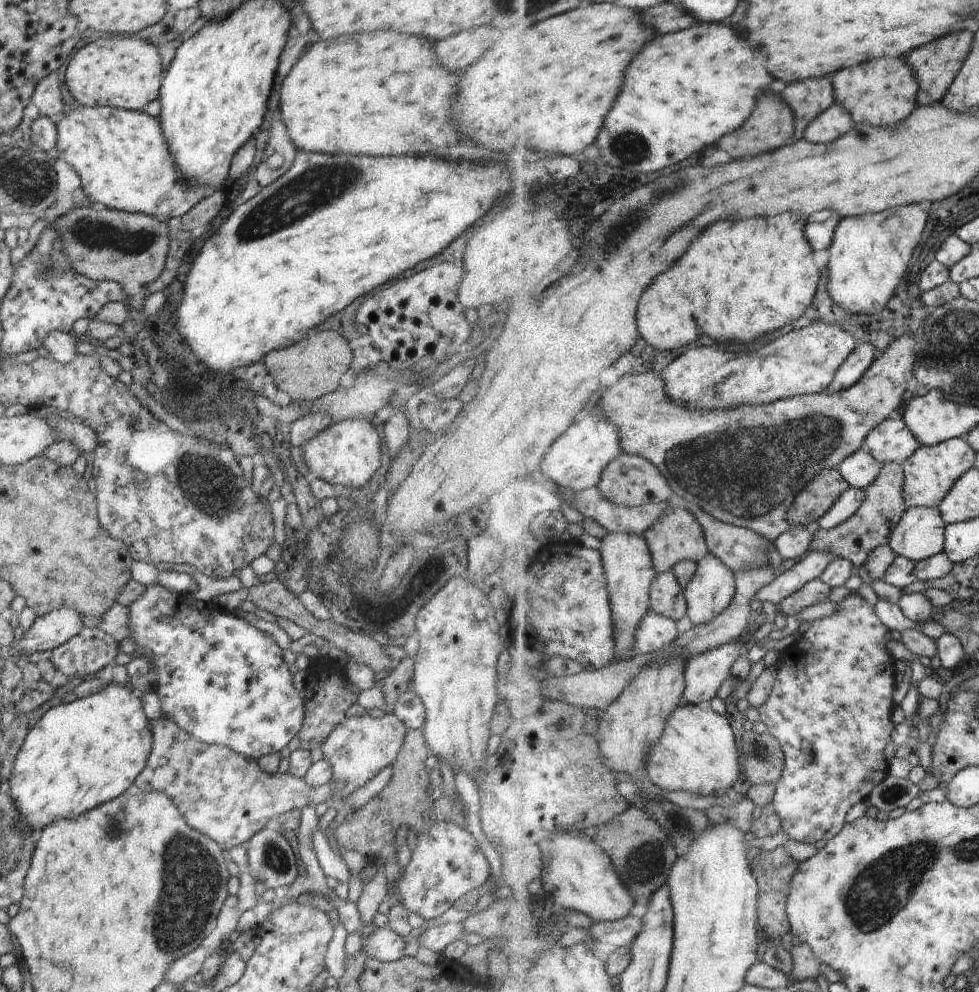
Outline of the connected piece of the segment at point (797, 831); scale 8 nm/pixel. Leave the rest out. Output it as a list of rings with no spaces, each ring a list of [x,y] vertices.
[[[856,591],[852,592],[850,597],[845,598],[841,603],[839,603],[839,611],[837,615],[831,616],[830,618],[818,619],[815,621],[812,626],[803,634],[802,640],[798,640],[794,644],[790,645],[785,649],[783,655],[781,656],[781,660],[778,662],[778,678],[777,682],[770,694],[770,698],[758,709],[760,712],[760,719],[768,726],[769,731],[766,733],[760,733],[758,731],[746,731],[743,734],[743,747],[742,747],[742,762],[744,768],[744,774],[746,774],[752,784],[774,784],[777,785],[776,793],[774,795],[774,810],[776,814],[782,819],[783,830],[786,831],[792,839],[798,840],[800,842],[810,842],[812,844],[822,845],[831,841],[833,838],[836,838],[838,834],[845,829],[845,826],[848,825],[848,814],[850,814],[850,810],[856,806],[856,804],[860,804],[860,802],[864,802],[867,798],[870,798],[871,794],[874,792],[874,789],[877,788],[878,785],[881,785],[889,777],[889,772],[891,770],[890,759],[886,756],[886,748],[888,748],[888,744],[892,742],[892,734],[894,734],[894,730],[896,730],[896,724],[893,721],[893,710],[896,707],[896,700],[894,700],[894,694],[896,694],[897,687],[897,674],[899,672],[897,668],[897,660],[892,657],[890,654],[890,650],[888,650],[888,632],[891,630],[886,626],[886,623],[881,619],[881,616],[877,613],[875,606],[872,604],[868,604],[862,596]]]

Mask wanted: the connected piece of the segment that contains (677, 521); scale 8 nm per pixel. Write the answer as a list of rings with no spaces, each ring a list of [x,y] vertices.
[[[679,500],[670,503],[669,510],[650,530],[645,532],[650,550],[653,552],[654,562],[658,574],[674,571],[677,564],[682,561],[696,561],[698,563],[711,552],[707,534],[697,516],[690,512]]]

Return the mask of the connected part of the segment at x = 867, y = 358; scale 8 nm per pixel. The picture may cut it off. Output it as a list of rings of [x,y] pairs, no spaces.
[[[860,342],[858,348],[849,356],[845,364],[841,366],[827,392],[836,394],[857,385],[872,368],[874,361],[879,358],[881,352],[882,349],[878,348],[874,343]]]

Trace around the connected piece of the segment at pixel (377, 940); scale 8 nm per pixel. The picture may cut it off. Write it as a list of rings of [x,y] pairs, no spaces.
[[[390,927],[375,928],[363,939],[363,950],[370,958],[385,963],[402,958],[405,942],[403,937],[392,931]]]

